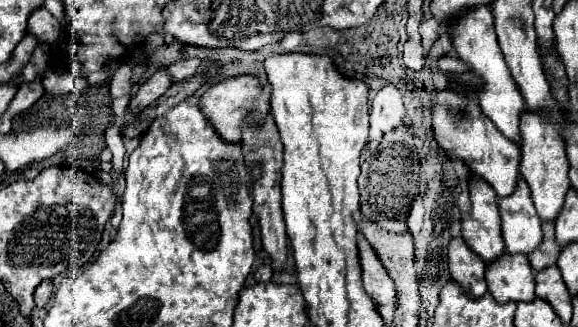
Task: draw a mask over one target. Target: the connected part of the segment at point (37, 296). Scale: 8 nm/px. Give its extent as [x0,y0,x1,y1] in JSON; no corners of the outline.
[34,281,52,307]

